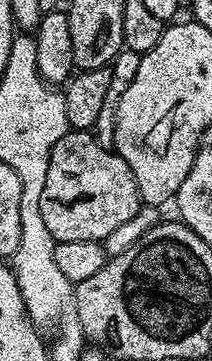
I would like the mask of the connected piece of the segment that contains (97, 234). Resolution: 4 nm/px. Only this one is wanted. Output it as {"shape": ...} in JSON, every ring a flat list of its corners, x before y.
{"shape":[[70,130,60,140,56,140,56,148,52,148,52,156,48,160,48,176,44,180,44,192,40,196,40,213,44,215,44,224,42,226,48,228,48,232,52,232,55,242,67,242,68,240,102,242,110,233,115,232,120,224,125,224,128,220,131,220,132,216,136,216,136,212,142,205,143,200,136,188,136,176,132,176,132,168,128,168,128,164,124,164,122,157,111,147,101,146,93,133,85,130]]}

